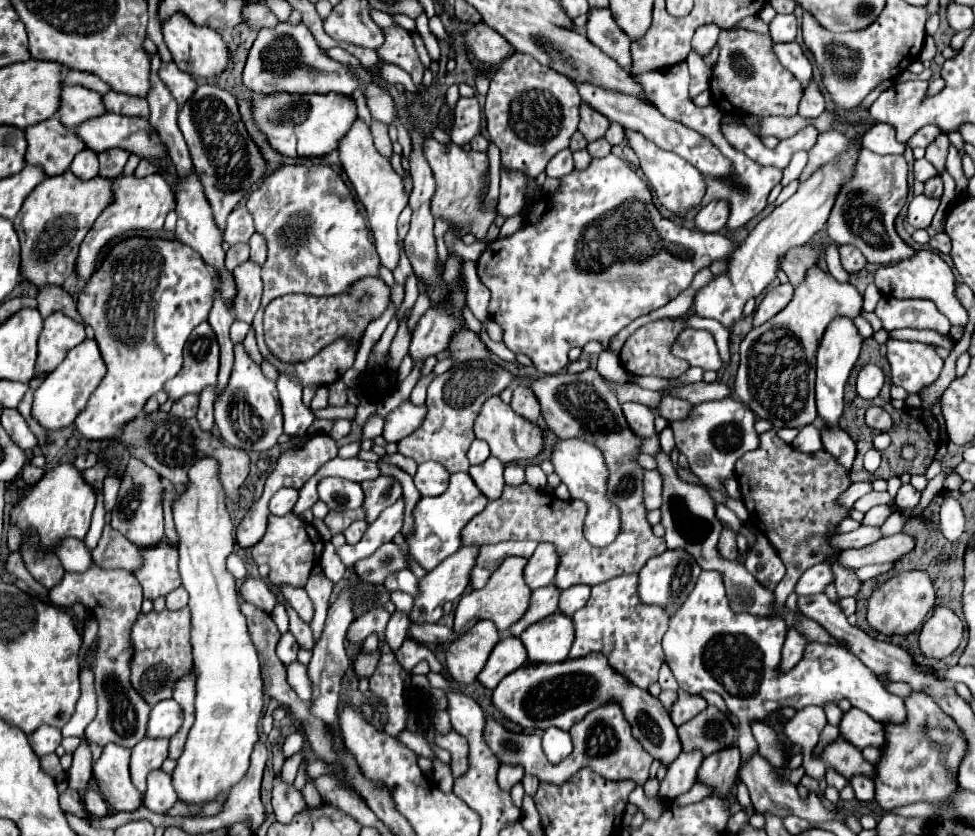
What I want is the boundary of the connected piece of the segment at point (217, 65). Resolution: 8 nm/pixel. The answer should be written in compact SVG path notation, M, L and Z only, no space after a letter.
M174 14L170 20L166 20L162 24L162 34L164 34L164 42L176 62L176 66L186 72L192 74L196 78L214 78L220 76L230 60L230 52L226 42L222 40L222 36L212 30L212 28L198 28L194 26L188 18L184 18L184 14Z

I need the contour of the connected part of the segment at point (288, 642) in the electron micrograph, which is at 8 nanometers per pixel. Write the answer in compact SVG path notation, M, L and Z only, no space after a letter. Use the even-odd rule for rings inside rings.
M290 632L282 634L282 638L280 638L278 646L276 646L278 658L288 666L288 664L292 664L292 662L296 660L296 652L298 652L298 642L296 642L296 638L294 638Z

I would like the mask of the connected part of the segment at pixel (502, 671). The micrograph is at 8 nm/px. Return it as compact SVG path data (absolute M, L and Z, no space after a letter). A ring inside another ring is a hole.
M504 636L492 650L486 666L478 674L478 682L484 688L496 688L498 682L508 676L510 672L518 670L526 664L526 650L522 642L514 636Z

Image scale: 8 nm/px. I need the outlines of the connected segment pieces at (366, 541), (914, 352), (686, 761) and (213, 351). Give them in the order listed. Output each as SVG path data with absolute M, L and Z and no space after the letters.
M400 498L394 506L388 506L366 530L366 534L362 536L362 540L354 546L344 544L340 548L336 548L336 554L340 556L340 560L346 564L346 568L350 568L354 562L374 554L382 544L392 542L392 538L400 532L404 522L404 500Z
M888 340L888 360L892 364L892 384L912 394L936 382L944 366L934 346L906 340Z
M700 750L682 752L668 768L666 778L660 784L660 798L676 798L678 794L688 792L698 780L698 766L702 766L704 754Z
M208 322L196 326L184 346L184 366L164 386L170 400L186 394L200 394L202 388L216 384L218 378L218 342Z

